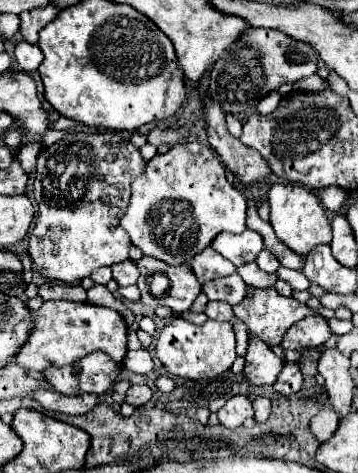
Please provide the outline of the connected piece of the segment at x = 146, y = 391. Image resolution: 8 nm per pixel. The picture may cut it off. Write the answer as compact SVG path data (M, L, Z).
M132 384L126 392L126 402L132 404L134 408L144 406L146 402L150 402L150 398L152 398L152 388L146 384Z

